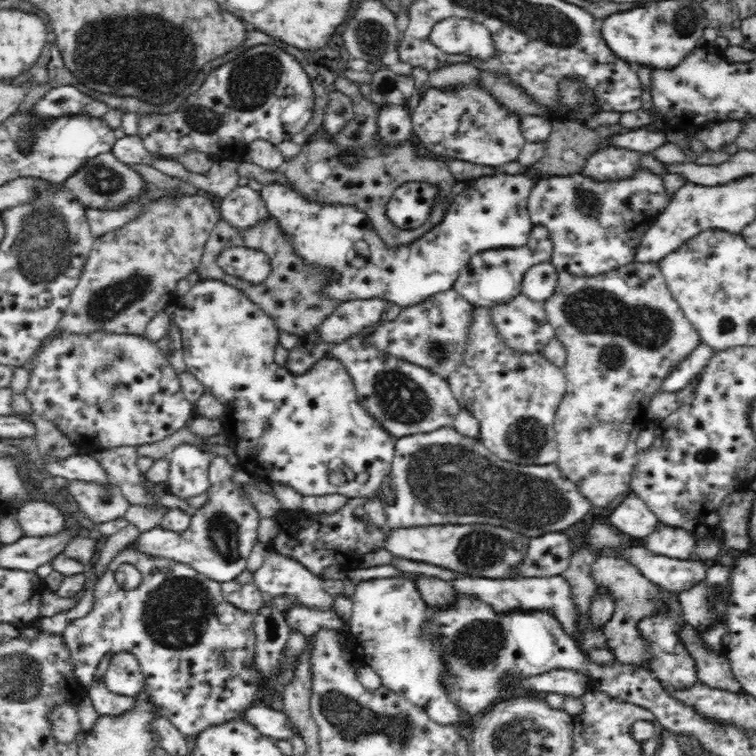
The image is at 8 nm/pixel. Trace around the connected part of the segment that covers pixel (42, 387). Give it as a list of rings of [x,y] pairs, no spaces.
[[[96,331],[88,334],[88,338],[72,338],[72,333],[64,333],[64,338],[56,338],[56,342],[43,347],[44,354],[40,354],[36,370],[28,370],[30,386],[24,392],[25,397],[34,413],[52,421],[72,443],[90,452],[158,442],[186,427],[195,416],[194,404],[182,393],[178,374],[163,350],[143,335]]]

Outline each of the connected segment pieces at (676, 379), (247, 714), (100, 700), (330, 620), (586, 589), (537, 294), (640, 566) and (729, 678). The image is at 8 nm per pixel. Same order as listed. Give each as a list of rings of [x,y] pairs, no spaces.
[[[701,343],[668,374],[659,392],[670,391],[676,393],[681,388],[688,386],[690,382],[695,382],[710,358],[712,358],[713,353],[713,348]]]
[[[258,702],[248,707],[239,717],[254,725],[264,736],[275,740],[289,740],[296,735],[290,729],[292,722],[279,707]]]
[[[92,681],[92,686],[86,691],[92,699],[92,704],[100,716],[119,717],[120,714],[127,713],[135,708],[135,697],[114,694],[104,686],[104,682]]]
[[[293,605],[288,613],[285,614],[286,624],[291,630],[296,630],[306,637],[311,637],[316,634],[321,627],[328,627],[334,631],[341,632],[344,629],[344,622],[334,610],[327,612],[312,611],[301,606]]]
[[[588,548],[578,550],[571,558],[568,570],[562,574],[562,577],[574,587],[574,596],[580,608],[591,606],[591,598],[597,588],[592,579],[592,564],[596,564],[596,557],[600,557],[600,553],[592,554]]]
[[[552,262],[540,263],[532,266],[524,274],[520,292],[533,301],[545,302],[554,294],[556,284],[558,284],[557,268]]]
[[[642,548],[624,550],[624,554],[614,555],[622,557],[632,564],[645,578],[661,586],[670,593],[679,593],[698,582],[705,581],[711,562],[702,560],[682,560],[664,555],[649,553]]]
[[[684,623],[677,632],[685,649],[695,660],[698,681],[713,689],[740,692],[742,686],[733,676],[726,654],[713,653],[702,644],[701,638],[690,623]]]

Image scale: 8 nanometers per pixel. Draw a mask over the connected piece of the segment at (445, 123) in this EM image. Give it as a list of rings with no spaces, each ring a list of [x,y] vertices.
[[[480,83],[467,85],[458,91],[430,88],[411,113],[413,131],[430,152],[443,159],[453,158],[490,167],[518,161],[527,142],[520,129],[521,116],[508,113]]]

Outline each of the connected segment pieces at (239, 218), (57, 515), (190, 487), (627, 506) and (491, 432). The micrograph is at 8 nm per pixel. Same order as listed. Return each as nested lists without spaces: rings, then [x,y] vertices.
[[[255,184],[238,185],[228,196],[222,198],[219,211],[226,224],[241,232],[246,232],[247,229],[252,229],[270,218]]]
[[[32,499],[14,508],[16,520],[24,536],[56,536],[65,528],[67,511],[62,511],[51,501]]]
[[[182,443],[168,456],[168,491],[181,499],[198,496],[210,487],[208,467],[215,454],[194,444]]]
[[[632,492],[614,512],[610,512],[608,522],[632,538],[646,538],[654,532],[656,525],[660,524],[658,517],[644,499]]]
[[[475,307],[475,314],[472,318],[472,324],[470,328],[470,342],[467,344],[466,356],[463,357],[463,364],[455,370],[454,373],[448,376],[447,381],[449,382],[451,391],[454,393],[456,400],[460,403],[460,408],[466,409],[472,416],[477,420],[480,427],[479,439],[483,445],[492,454],[495,454],[498,459],[502,461],[510,461],[517,465],[528,466],[528,465],[547,465],[556,463],[559,457],[558,443],[556,440],[556,432],[553,427],[555,419],[555,412],[557,406],[560,404],[561,398],[564,396],[566,390],[566,379],[563,369],[559,366],[552,364],[541,351],[533,353],[524,353],[518,351],[512,351],[507,344],[500,337],[494,321],[492,321],[492,311],[489,307]]]

